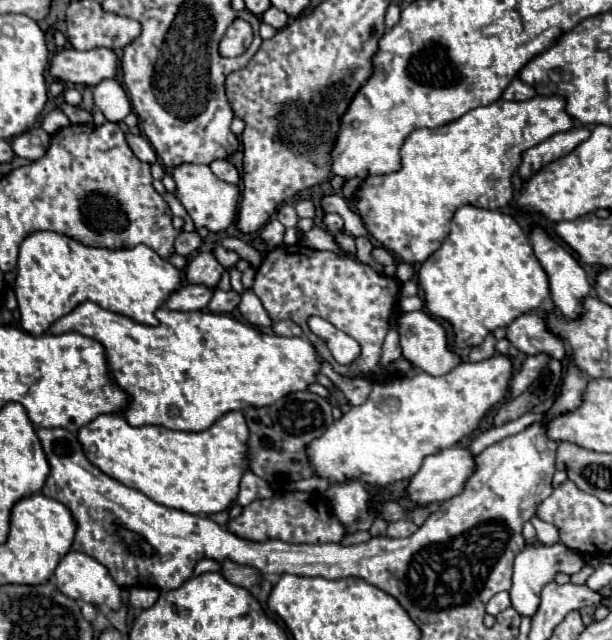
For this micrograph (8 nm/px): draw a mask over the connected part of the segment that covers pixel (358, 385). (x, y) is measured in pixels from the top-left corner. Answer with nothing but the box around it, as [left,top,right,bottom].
[319,358,373,404]

